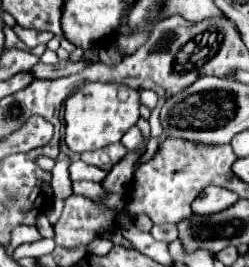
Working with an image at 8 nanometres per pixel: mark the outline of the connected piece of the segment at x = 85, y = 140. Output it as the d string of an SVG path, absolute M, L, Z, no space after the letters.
M84 82L84 86L76 88L74 94L64 102L64 142L76 154L96 152L96 167L109 172L115 164L110 162L106 146L120 142L124 132L138 122L138 108L138 90L116 82Z

